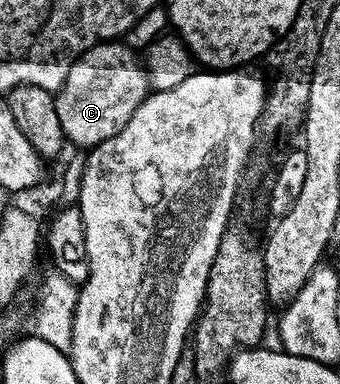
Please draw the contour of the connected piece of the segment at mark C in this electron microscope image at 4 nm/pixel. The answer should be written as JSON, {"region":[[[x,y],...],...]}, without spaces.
{"region":[[[102,42],[87,49],[77,58],[70,68],[63,86],[55,94],[55,110],[59,110],[59,126],[63,126],[63,134],[70,145],[78,144],[81,150],[92,150],[96,144],[102,144],[107,138],[119,134],[123,126],[139,110],[139,106],[149,95],[151,85],[149,73],[139,63],[139,56],[125,42]]]}

